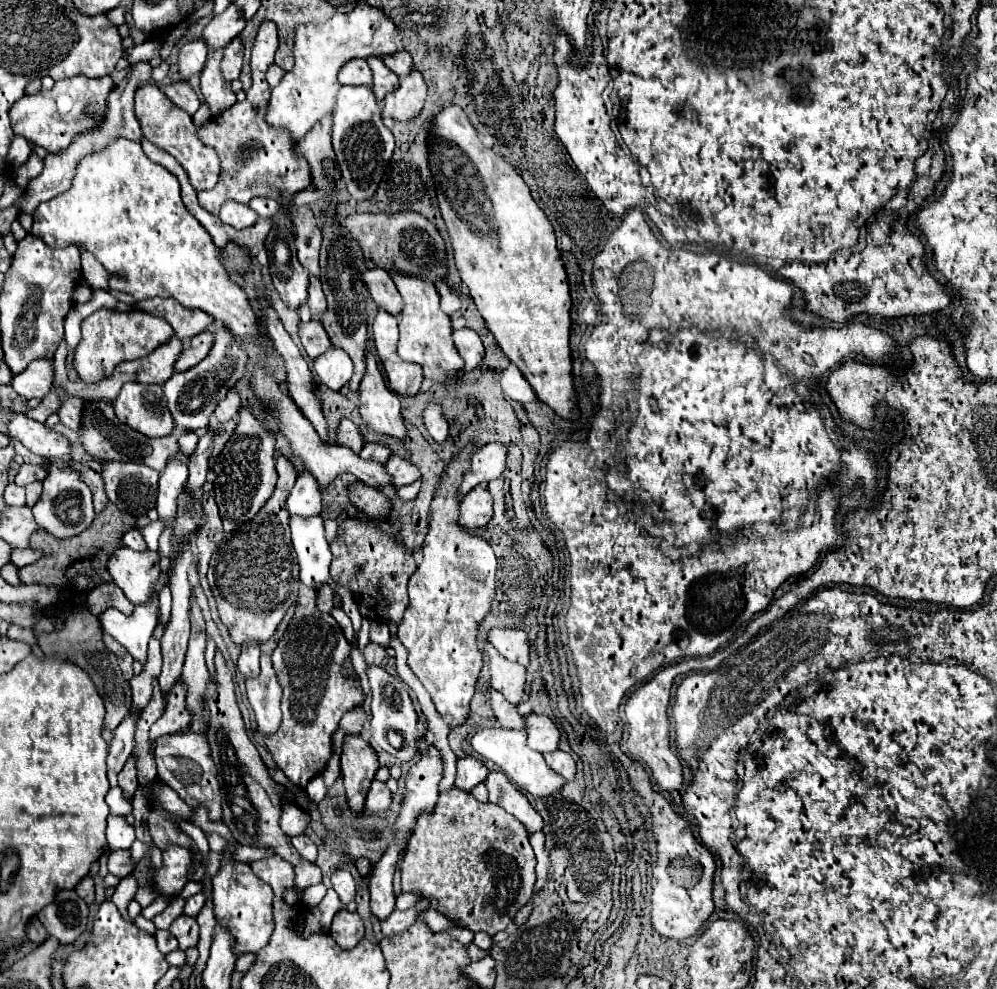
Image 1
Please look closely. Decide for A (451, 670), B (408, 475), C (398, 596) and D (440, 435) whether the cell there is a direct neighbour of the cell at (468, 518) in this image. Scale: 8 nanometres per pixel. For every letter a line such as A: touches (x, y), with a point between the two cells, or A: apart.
A: touches (458, 518)
B: apart
C: apart
D: apart

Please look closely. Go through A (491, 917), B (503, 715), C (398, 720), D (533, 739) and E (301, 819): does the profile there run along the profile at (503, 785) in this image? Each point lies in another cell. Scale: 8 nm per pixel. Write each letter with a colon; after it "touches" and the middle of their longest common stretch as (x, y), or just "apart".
A: touches (511, 814)
B: apart
C: apart
D: apart
E: apart

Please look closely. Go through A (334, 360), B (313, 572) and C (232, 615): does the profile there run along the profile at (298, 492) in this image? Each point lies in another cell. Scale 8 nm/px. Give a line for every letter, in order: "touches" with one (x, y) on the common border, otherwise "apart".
A: apart
B: touches (305, 517)
C: touches (288, 496)

